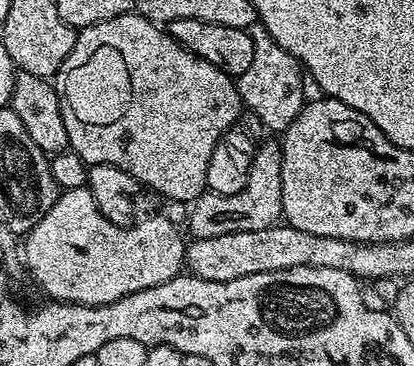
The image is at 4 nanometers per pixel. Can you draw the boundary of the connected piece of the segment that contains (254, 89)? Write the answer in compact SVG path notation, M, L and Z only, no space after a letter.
M256 20L248 29L253 40L252 63L247 72L237 77L238 94L243 105L260 116L267 131L284 132L306 102L303 96L304 71L298 59L272 40L262 22Z

